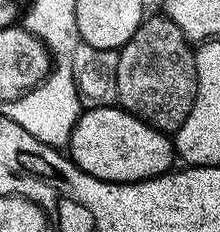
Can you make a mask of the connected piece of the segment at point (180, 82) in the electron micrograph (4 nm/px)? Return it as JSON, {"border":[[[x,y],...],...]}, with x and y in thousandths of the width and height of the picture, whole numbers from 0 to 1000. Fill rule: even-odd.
{"border":[[[759,69],[691,73],[650,95],[600,151],[600,172],[541,216],[536,418],[541,466],[659,522],[695,556],[795,582],[845,530],[900,409],[900,341],[877,284],[836,250],[859,181]]]}

